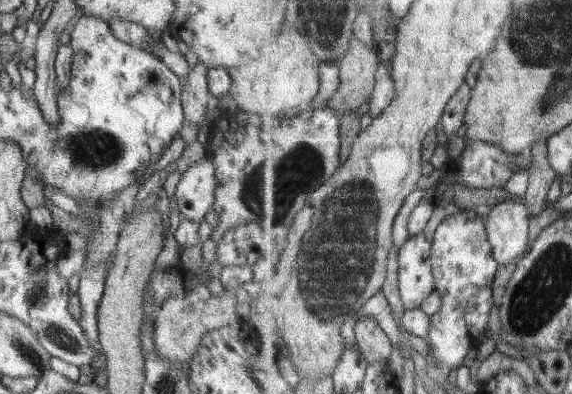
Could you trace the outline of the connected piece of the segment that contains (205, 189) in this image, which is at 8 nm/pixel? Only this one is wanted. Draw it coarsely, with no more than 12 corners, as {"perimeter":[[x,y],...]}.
{"perimeter":[[210,155],[174,181],[182,217],[200,223],[213,208]]}

